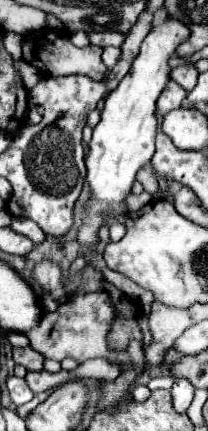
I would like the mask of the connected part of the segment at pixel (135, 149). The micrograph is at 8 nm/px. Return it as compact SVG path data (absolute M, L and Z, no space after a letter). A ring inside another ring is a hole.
M167 17L159 27L153 27L141 43L141 51L135 57L129 73L121 83L107 95L105 109L101 111L101 121L93 129L93 139L87 153L87 181L91 187L91 201L87 203L87 213L83 227L79 229L77 241L87 247L95 247L97 231L101 225L107 225L107 217L125 213L125 195L131 191L137 171L151 161L155 153L155 135L157 135L157 117L155 103L161 91L169 81L169 59L175 55L175 49L187 41L191 35L189 27L181 21Z

